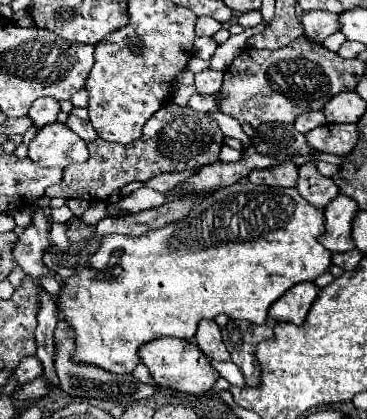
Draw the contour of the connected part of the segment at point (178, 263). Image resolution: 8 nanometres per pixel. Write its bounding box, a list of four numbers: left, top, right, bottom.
[57,180,333,374]

